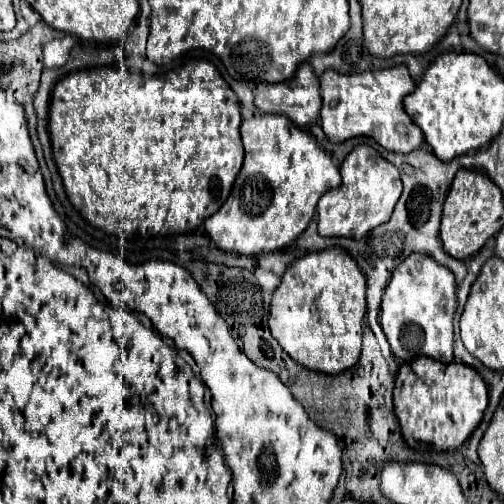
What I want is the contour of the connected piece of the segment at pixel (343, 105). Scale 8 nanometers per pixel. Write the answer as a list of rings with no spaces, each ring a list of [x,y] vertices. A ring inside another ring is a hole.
[[[404,64],[376,72],[362,74],[340,74],[326,70],[320,76],[322,88],[322,110],[320,126],[330,142],[344,142],[354,136],[374,138],[382,148],[392,152],[412,152],[424,142],[422,130],[410,120],[402,108],[402,98],[414,90],[414,80]]]

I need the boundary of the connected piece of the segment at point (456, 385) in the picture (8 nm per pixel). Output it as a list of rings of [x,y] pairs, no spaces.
[[[420,356],[404,362],[398,370],[394,388],[394,408],[400,430],[410,448],[420,450],[432,446],[436,450],[458,448],[480,424],[488,406],[488,386],[482,376],[462,362],[442,364],[434,358]]]

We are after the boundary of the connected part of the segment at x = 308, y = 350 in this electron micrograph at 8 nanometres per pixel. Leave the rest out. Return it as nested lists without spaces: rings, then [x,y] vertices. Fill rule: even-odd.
[[[342,248],[308,252],[298,258],[272,294],[268,326],[282,350],[308,370],[338,374],[360,358],[366,316],[366,276]]]

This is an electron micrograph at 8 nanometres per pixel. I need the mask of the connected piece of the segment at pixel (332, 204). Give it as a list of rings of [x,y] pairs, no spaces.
[[[358,144],[340,166],[342,186],[332,188],[320,196],[316,214],[318,214],[318,232],[322,236],[344,236],[344,238],[362,238],[368,230],[388,222],[392,210],[402,194],[402,182],[398,170],[384,160],[372,146]]]

